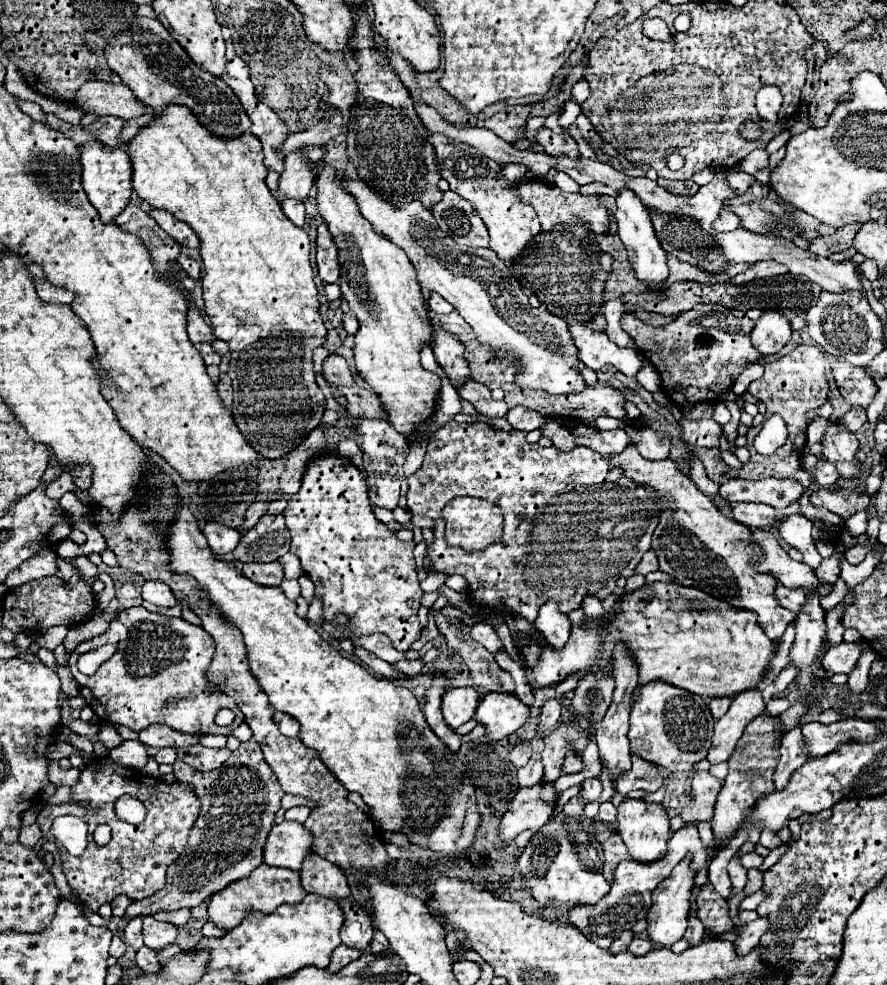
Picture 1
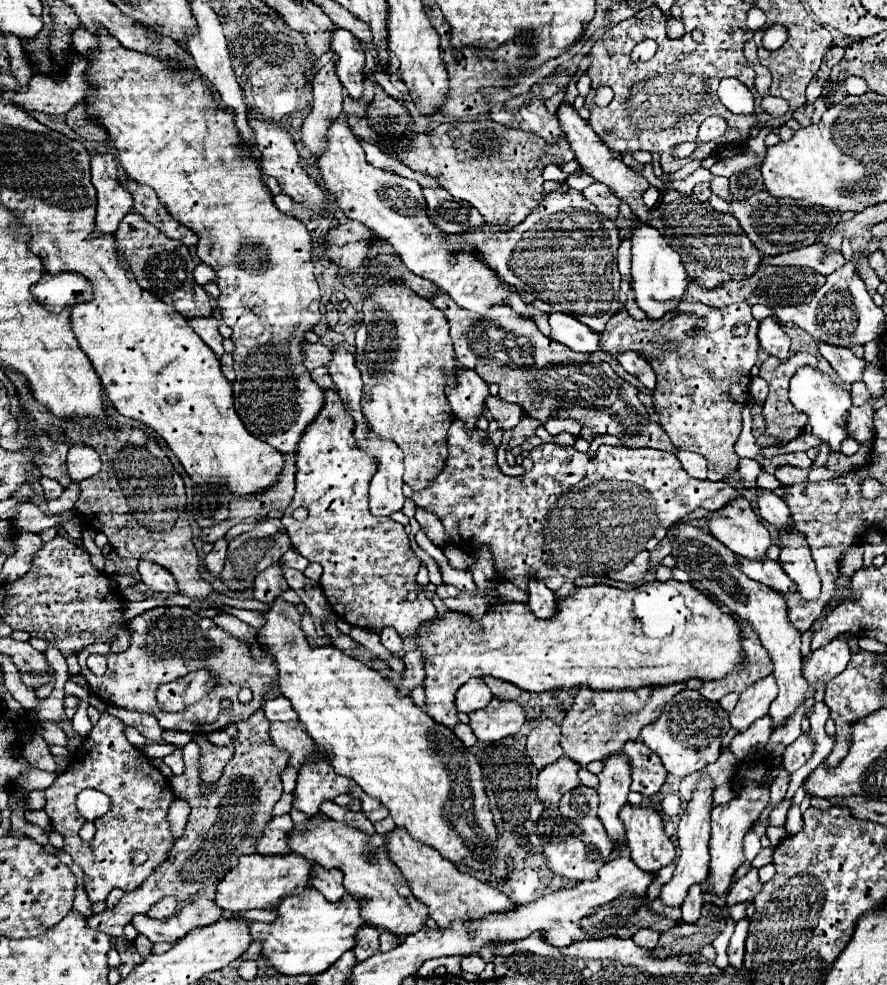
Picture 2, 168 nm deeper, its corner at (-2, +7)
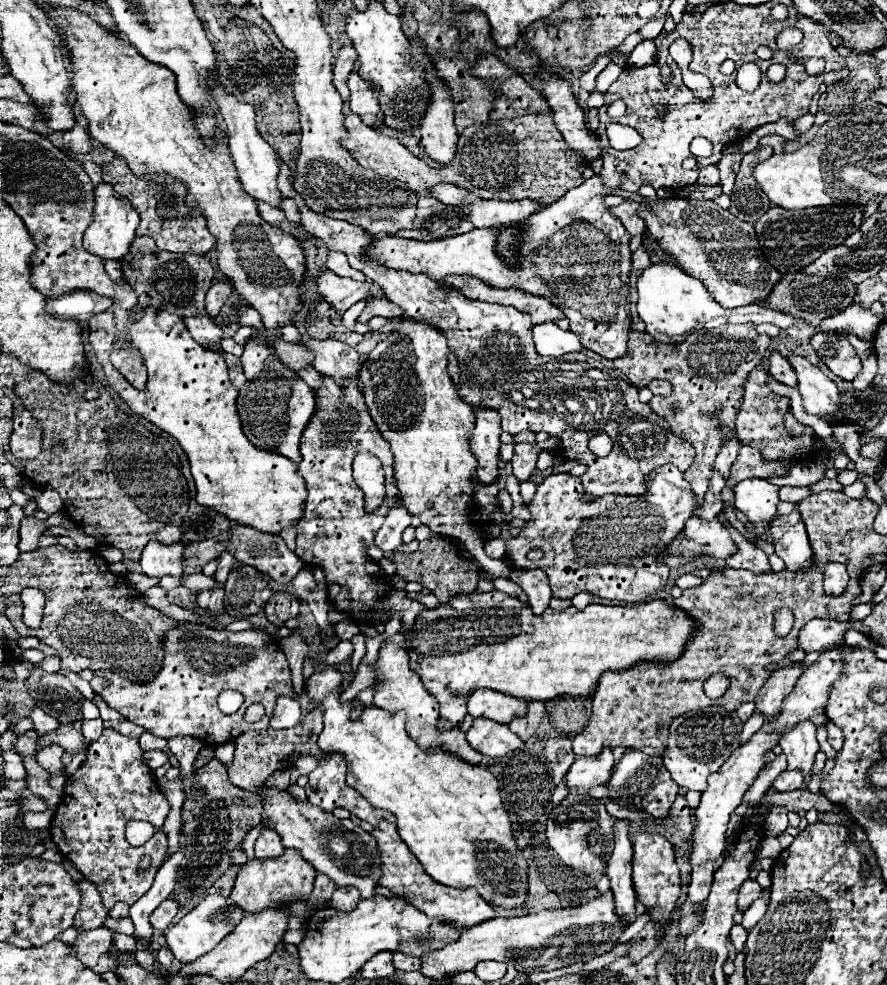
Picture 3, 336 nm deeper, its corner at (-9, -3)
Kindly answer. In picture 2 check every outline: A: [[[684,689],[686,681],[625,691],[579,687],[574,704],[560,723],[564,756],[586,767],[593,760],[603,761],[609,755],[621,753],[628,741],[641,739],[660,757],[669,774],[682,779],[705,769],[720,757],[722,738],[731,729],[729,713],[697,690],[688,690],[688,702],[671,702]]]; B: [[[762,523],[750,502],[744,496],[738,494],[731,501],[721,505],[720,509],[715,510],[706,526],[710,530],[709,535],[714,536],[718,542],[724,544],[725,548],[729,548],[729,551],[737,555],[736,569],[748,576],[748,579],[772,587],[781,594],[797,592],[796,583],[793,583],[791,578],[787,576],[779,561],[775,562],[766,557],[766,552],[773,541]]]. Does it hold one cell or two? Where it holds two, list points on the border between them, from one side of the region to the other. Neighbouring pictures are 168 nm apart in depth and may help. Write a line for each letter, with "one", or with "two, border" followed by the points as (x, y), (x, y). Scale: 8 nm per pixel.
A: two, border (670, 702), (663, 708), (661, 714), (654, 722), (645, 726), (640, 731), (639, 738)
B: two, border (737, 556), (741, 555), (750, 559), (755, 556), (765, 557)

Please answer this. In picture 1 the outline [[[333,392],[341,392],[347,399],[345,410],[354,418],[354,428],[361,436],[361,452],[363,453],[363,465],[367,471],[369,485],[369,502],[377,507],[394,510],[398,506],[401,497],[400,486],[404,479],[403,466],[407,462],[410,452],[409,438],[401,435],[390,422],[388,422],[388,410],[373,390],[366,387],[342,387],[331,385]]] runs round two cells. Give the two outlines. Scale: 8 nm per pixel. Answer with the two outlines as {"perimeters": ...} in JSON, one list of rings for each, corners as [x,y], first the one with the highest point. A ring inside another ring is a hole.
{"perimeters":[[[[331,385],[333,392],[341,392],[347,399],[345,410],[354,419],[385,419],[388,420],[388,410],[373,390],[366,387],[342,387]]],[[[354,419],[354,428],[361,436],[361,452],[363,465],[367,471],[369,485],[369,502],[377,507],[394,510],[401,497],[400,486],[404,479],[403,466],[410,452],[409,438],[401,435],[390,422],[385,419]]]]}

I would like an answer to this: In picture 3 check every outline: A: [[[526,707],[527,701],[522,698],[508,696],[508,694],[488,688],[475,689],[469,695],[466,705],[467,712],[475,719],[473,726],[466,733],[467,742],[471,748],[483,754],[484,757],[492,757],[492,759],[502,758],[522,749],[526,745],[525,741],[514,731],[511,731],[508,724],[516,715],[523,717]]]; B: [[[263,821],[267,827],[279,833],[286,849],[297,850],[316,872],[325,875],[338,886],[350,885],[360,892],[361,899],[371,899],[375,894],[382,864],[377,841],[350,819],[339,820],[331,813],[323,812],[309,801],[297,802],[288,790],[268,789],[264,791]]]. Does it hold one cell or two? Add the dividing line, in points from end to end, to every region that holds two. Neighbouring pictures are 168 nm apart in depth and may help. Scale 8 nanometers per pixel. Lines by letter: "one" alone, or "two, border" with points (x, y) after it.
A: two, border (475, 719), (477, 717), (485, 717), (507, 725)
B: one

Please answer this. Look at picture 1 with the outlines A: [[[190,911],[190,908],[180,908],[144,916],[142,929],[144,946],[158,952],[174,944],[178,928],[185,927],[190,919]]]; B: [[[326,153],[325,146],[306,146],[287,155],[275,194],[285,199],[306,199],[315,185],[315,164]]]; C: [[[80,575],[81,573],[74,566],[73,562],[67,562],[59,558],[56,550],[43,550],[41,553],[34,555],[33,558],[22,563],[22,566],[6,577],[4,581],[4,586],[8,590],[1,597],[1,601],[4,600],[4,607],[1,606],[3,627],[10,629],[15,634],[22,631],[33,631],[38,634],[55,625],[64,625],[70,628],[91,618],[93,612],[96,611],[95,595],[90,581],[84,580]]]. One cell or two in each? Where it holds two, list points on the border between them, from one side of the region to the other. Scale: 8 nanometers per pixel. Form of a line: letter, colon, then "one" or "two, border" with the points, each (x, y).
A: two, border (153, 916), (160, 921), (171, 922), (177, 928)
B: one
C: two, border (58, 557), (56, 570), (53, 574), (41, 576), (8, 589)

